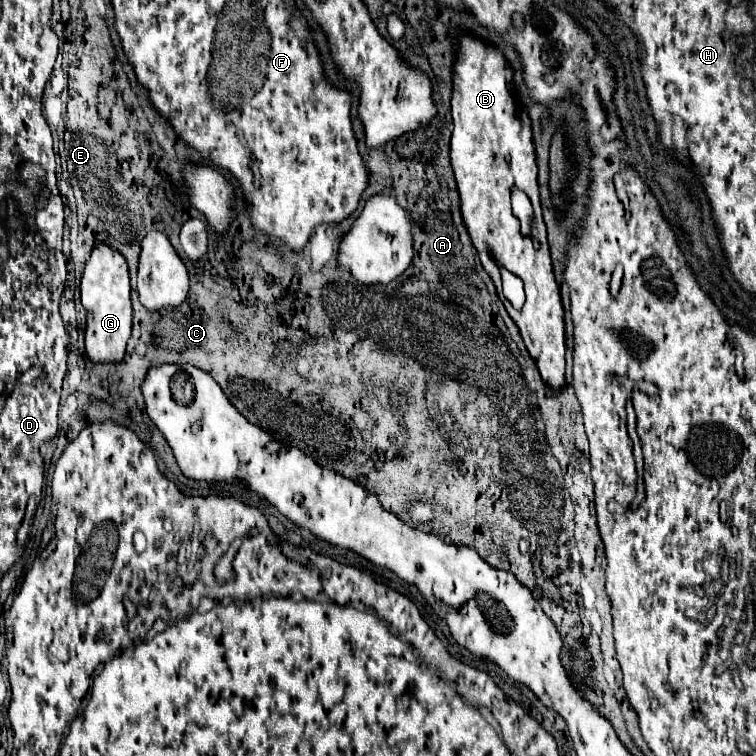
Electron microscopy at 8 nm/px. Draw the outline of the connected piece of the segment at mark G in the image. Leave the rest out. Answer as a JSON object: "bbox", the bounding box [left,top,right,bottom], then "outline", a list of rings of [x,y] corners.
{"bbox":[81,244,131,364],"outline":[[[95,244],[81,278],[81,302],[85,308],[85,348],[93,362],[119,364],[131,338],[131,284],[125,258],[105,244]]]}

